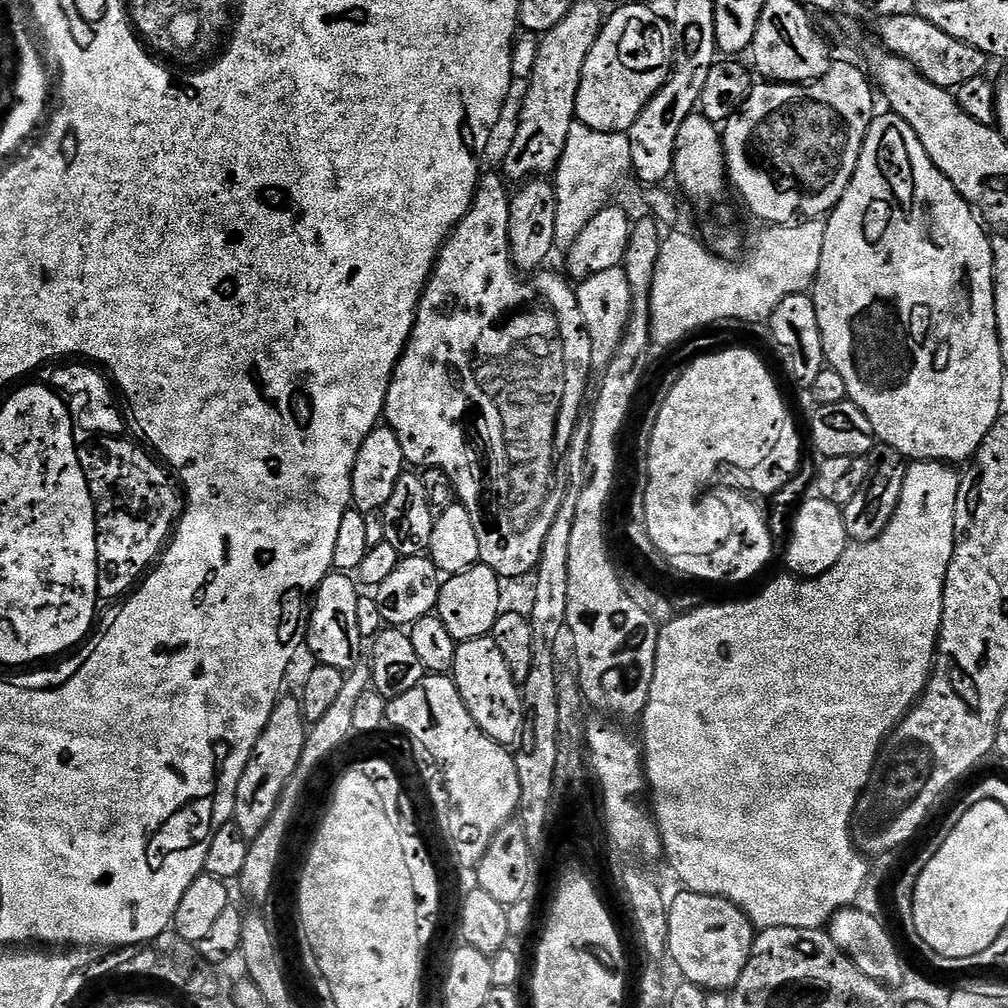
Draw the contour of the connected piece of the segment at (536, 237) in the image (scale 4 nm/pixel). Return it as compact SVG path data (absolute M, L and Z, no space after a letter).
M533 178L519 185L508 201L508 255L521 274L535 274L545 267L544 259L557 247L558 202L556 185L548 178Z

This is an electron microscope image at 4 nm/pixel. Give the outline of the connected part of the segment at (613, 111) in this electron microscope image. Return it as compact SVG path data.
M628 4L609 15L582 66L576 99L576 119L599 132L627 133L638 114L658 94L672 73L672 26L644 4Z

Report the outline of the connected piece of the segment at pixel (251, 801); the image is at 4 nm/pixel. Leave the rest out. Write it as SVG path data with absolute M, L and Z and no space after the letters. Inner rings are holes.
M281 695L270 714L270 722L266 722L266 730L262 730L250 754L250 762L246 762L246 770L242 770L242 782L238 782L232 820L238 826L238 830L246 834L249 842L258 838L258 834L262 834L262 826L270 822L270 814L274 814L282 790L298 770L307 740L308 728L299 699L295 695Z

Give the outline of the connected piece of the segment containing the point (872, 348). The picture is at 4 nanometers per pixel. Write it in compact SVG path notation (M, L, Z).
M888 110L885 113L885 116L873 115L850 186L846 186L842 198L827 217L822 262L818 262L818 274L812 283L810 295L818 314L824 359L831 368L838 370L838 374L842 374L848 399L858 406L858 410L862 410L862 414L866 414L866 418L870 418L870 426L874 426L877 441L898 450L909 461L938 460L960 466L960 463L963 465L975 457L994 422L1001 416L1000 403L1004 400L1006 361L998 346L998 330L994 318L992 241L989 233L984 233L985 225L978 219L973 205L963 200L956 187L941 174L938 166L934 166L930 154L926 154L922 142L918 142L918 134L914 134L914 130L910 130L907 122L895 112Z

